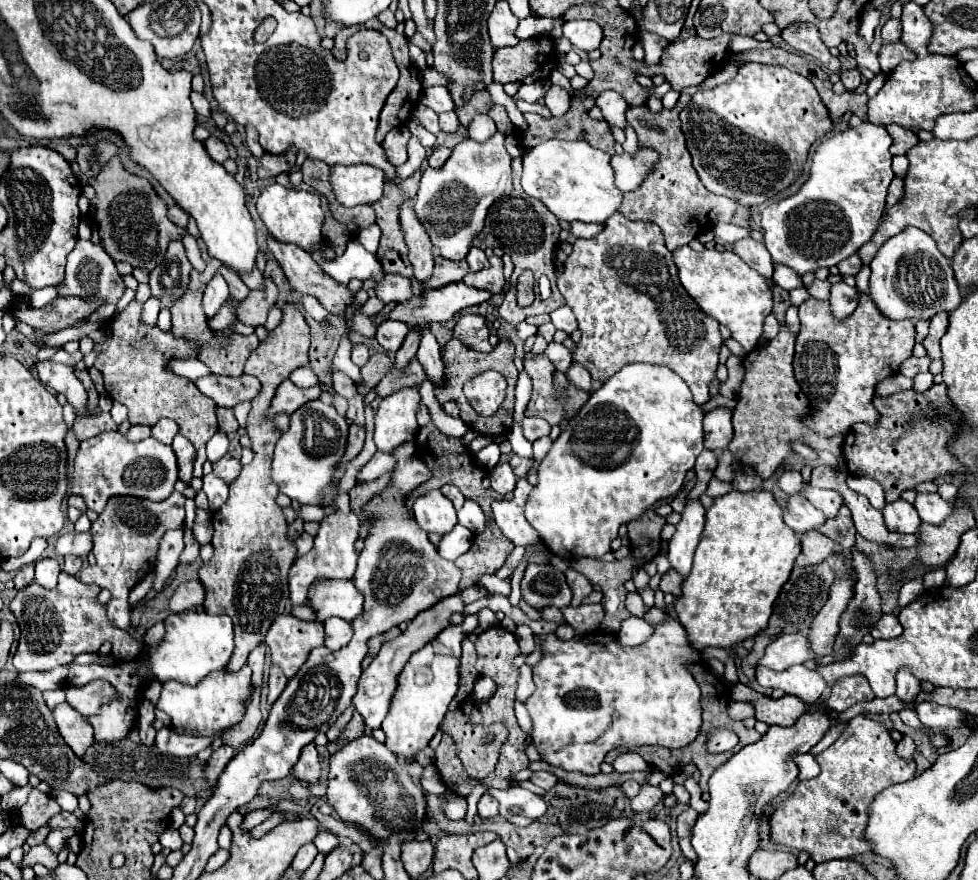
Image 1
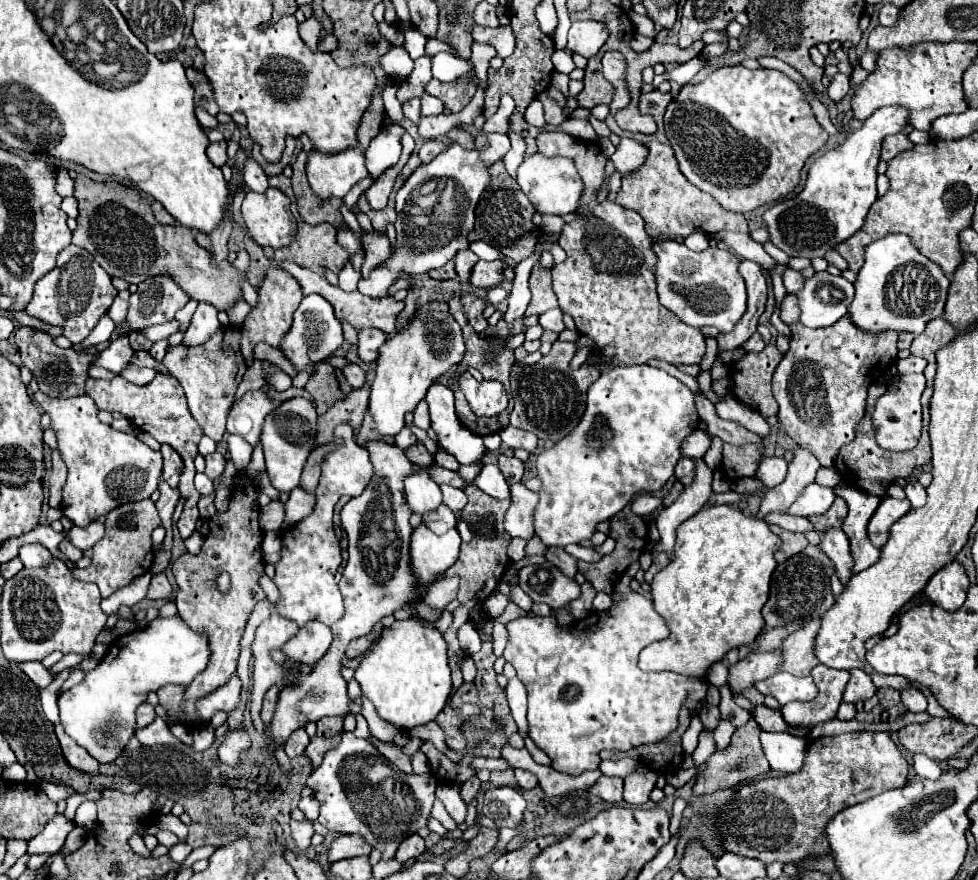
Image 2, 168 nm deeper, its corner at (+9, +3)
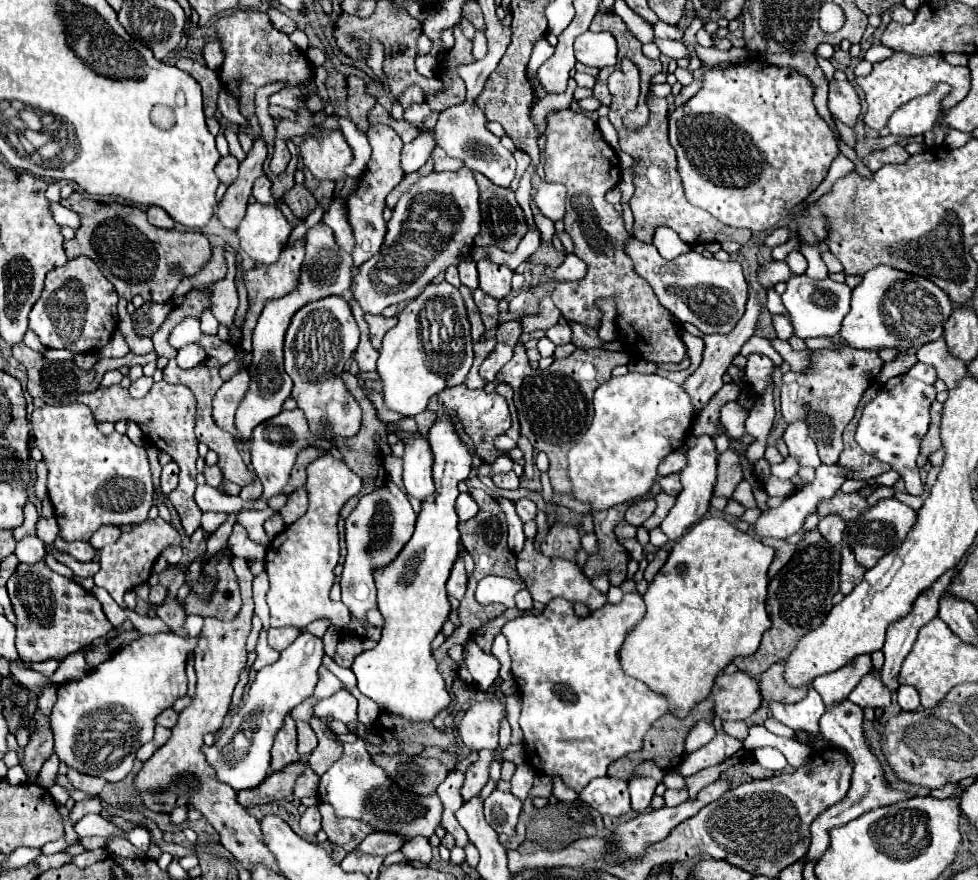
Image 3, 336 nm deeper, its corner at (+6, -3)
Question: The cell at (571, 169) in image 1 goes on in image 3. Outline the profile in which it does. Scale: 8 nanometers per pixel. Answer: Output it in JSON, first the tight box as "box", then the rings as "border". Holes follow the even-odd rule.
{"box":[531,176,567,222],"border":[[[539,176],[531,178],[531,186],[535,188],[533,200],[537,202],[537,206],[543,212],[543,216],[547,216],[553,222],[563,220],[563,214],[565,214],[565,192],[567,192],[567,188],[563,184],[547,182],[547,180],[539,178]]]}

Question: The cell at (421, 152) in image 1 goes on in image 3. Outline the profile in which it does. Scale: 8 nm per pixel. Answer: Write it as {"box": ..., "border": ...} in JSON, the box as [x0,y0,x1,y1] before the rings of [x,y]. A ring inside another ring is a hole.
{"box":[347,124,405,266],"border":[[[375,124],[375,126],[371,126],[371,132],[367,132],[367,138],[369,138],[369,144],[373,148],[373,154],[371,154],[367,170],[361,178],[359,188],[347,200],[347,216],[349,216],[353,232],[355,232],[355,252],[353,252],[355,266],[361,266],[363,262],[367,262],[373,254],[377,254],[381,250],[381,244],[383,244],[385,234],[387,234],[387,224],[383,220],[385,198],[405,176],[403,168],[401,168],[403,140],[399,134],[391,126]]]}

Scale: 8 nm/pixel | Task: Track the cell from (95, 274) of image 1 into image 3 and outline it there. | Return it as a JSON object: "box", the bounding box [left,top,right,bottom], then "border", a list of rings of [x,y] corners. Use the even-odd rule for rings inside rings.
{"box":[29,256,117,352],"border":[[[79,256],[67,260],[67,264],[47,274],[43,294],[29,314],[29,330],[33,330],[47,348],[95,352],[117,328],[117,298],[113,284],[91,258]]]}

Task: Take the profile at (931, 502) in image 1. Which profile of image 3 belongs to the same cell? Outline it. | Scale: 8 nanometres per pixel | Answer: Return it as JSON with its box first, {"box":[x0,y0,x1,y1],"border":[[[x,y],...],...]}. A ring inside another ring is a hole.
{"box":[855,374,935,496],"border":[[[907,374],[895,376],[879,390],[875,400],[865,406],[855,432],[857,444],[881,462],[889,460],[891,468],[895,468],[903,476],[907,492],[913,496],[923,494],[923,482],[919,478],[919,468],[915,460],[919,456],[921,440],[929,428],[929,406],[933,400],[935,388],[931,384],[923,384],[921,380],[915,380]]]}

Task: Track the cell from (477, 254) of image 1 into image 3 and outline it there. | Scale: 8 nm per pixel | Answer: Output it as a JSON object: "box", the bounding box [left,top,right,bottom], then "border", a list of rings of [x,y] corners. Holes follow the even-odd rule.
{"box":[459,260,477,290],"border":[[[461,260],[459,262],[459,276],[461,276],[461,284],[465,284],[467,288],[475,290],[477,284],[477,266],[473,260]]]}

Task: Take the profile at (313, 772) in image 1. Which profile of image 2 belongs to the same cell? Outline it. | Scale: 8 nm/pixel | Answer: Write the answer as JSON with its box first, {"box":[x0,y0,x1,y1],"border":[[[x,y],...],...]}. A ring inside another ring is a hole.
{"box":[284,728,310,758],"border":[[[304,728],[294,730],[294,732],[288,736],[288,742],[284,744],[284,750],[286,750],[288,758],[294,758],[294,756],[302,754],[304,748],[308,746],[308,742],[310,742],[310,738],[308,738],[308,734],[306,734]]]}

